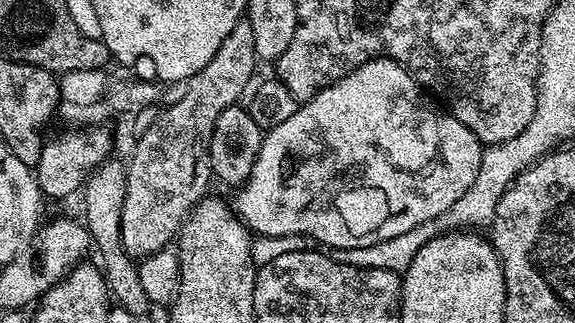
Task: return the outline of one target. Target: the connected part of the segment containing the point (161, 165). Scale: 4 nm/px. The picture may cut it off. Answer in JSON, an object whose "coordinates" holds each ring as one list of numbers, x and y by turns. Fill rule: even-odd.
{"coordinates":[[243,18,232,26,228,38,220,42,220,50,212,54,212,62,204,66,196,75,186,81,184,98,175,105,165,106,155,115,154,121,137,137,134,153,126,164,126,193,120,218,120,238,126,253,132,258,153,256,160,249,167,247,177,237,182,224,190,211,197,206,199,200,207,195,206,188,212,181,210,171,210,143,212,130,216,126,216,118,224,114,224,110,235,107,240,101,248,78,252,78,260,68,256,54,256,41,252,38,252,26,249,19]]}

